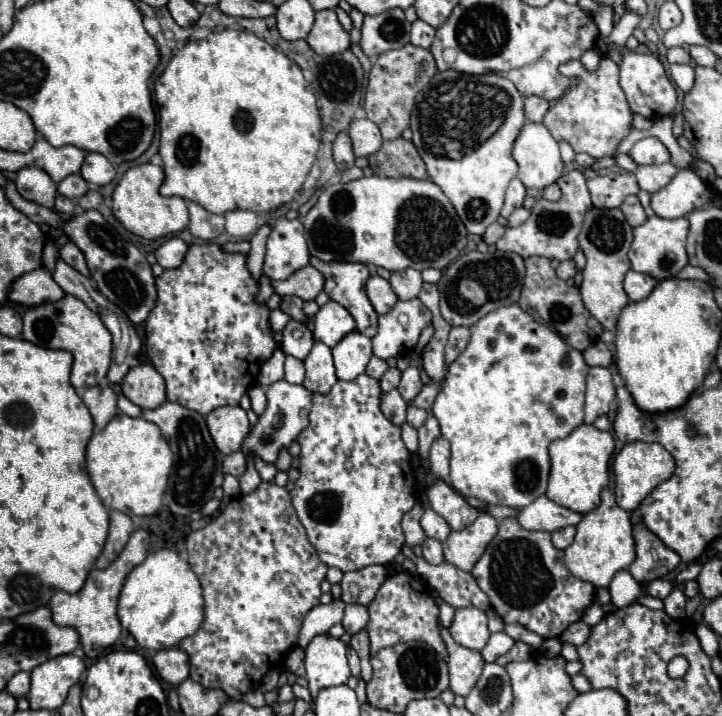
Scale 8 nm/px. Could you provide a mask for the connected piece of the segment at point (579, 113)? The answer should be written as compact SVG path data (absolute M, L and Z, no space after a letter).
M601 55L599 67L589 71L581 61L571 61L567 67L579 67L579 85L571 87L561 99L553 101L543 123L557 141L567 141L575 153L583 151L597 159L615 155L619 141L629 133L633 113L627 105L625 93L619 85L619 65L609 57Z

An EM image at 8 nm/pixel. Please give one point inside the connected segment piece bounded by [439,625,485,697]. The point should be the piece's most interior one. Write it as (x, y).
(465, 665)

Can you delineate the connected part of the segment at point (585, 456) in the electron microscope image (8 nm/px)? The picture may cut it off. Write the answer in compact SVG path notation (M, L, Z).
M583 423L571 435L557 439L549 445L551 457L551 471L549 471L549 485L547 497L561 507L571 511L587 513L599 505L599 493L609 483L609 459L615 451L615 441L611 433L599 431L593 425Z

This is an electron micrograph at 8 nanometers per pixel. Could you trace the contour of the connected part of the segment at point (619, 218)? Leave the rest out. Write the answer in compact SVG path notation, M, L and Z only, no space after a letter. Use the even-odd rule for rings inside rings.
M589 209L585 213L585 221L581 233L577 237L579 249L587 257L587 265L583 269L583 283L581 283L581 297L589 313L611 333L615 333L615 323L621 309L629 303L623 291L623 277L631 269L627 251L633 241L633 229L623 217L621 209Z

